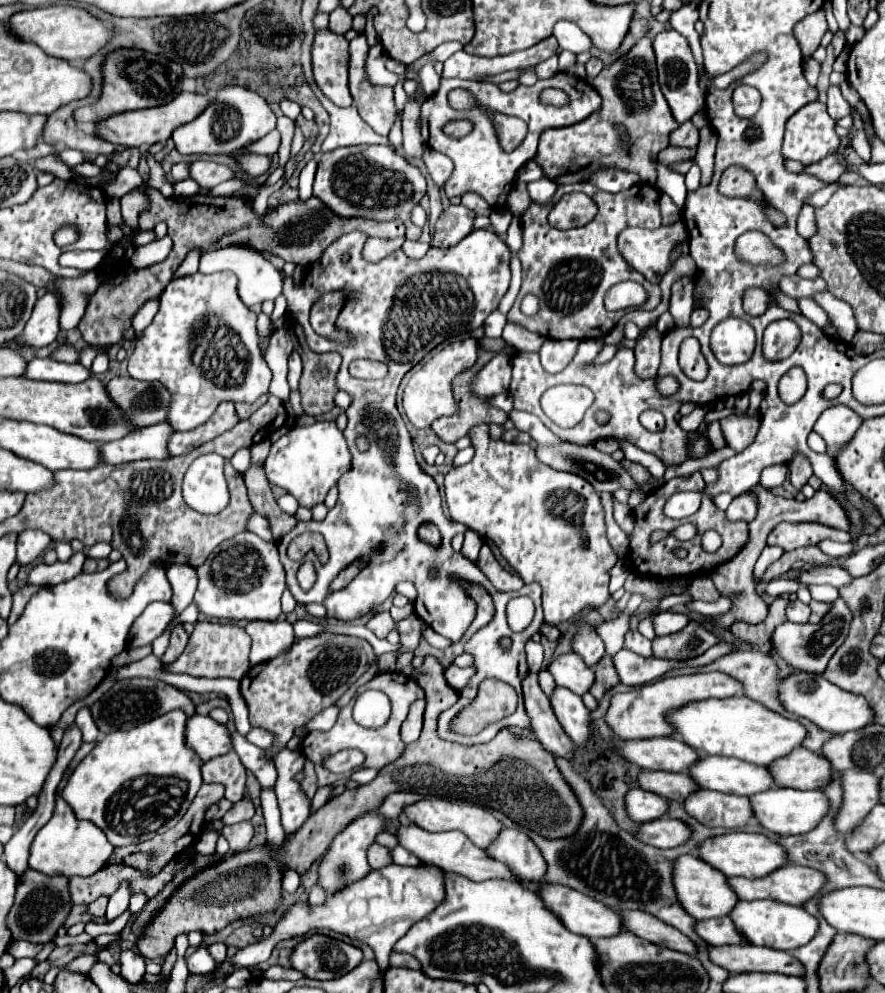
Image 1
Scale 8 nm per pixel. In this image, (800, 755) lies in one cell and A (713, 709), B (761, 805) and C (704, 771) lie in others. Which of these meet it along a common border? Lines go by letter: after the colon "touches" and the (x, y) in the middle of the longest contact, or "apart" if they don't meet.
A: touches (784, 755)
B: touches (797, 789)
C: touches (771, 776)

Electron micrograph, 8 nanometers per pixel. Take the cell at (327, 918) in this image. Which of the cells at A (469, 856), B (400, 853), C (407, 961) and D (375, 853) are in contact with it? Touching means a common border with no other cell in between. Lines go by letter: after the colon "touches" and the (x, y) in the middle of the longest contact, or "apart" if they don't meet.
A: touches (435, 865)
B: touches (406, 865)
C: touches (389, 958)
D: touches (381, 867)

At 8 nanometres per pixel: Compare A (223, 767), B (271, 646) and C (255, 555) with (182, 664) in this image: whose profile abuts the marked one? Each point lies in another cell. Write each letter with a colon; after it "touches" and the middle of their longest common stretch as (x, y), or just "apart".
A: apart
B: touches (251, 643)
C: touches (223, 620)

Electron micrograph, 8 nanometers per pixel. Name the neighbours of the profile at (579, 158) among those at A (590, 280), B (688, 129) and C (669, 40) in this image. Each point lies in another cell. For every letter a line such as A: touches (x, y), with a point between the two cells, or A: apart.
A: touches (573, 182)
B: touches (670, 132)
C: touches (659, 85)

